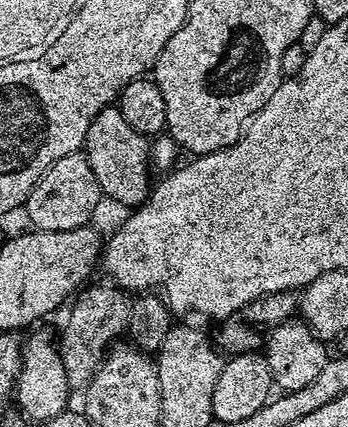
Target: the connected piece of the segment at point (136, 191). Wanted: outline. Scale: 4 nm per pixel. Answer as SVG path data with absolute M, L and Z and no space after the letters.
M117 107L100 111L100 115L92 119L92 127L88 127L84 155L92 167L92 175L96 175L96 183L102 188L103 198L111 197L118 205L137 207L149 197L152 188L150 146L151 142L129 125L128 119L124 119Z

